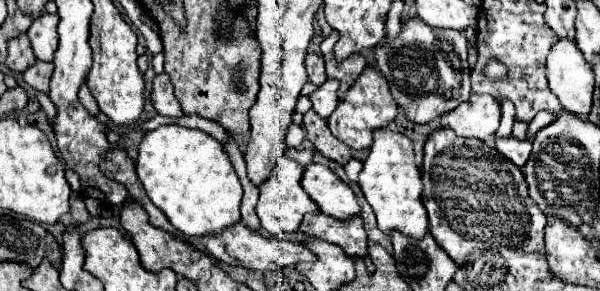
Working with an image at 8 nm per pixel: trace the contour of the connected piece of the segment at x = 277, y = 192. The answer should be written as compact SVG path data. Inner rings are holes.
M280 156L274 170L264 184L260 184L260 200L258 200L255 211L260 220L262 228L274 236L284 236L288 232L296 232L300 227L306 213L317 213L320 211L317 204L308 196L300 186L300 176L304 172L304 166L298 162Z

